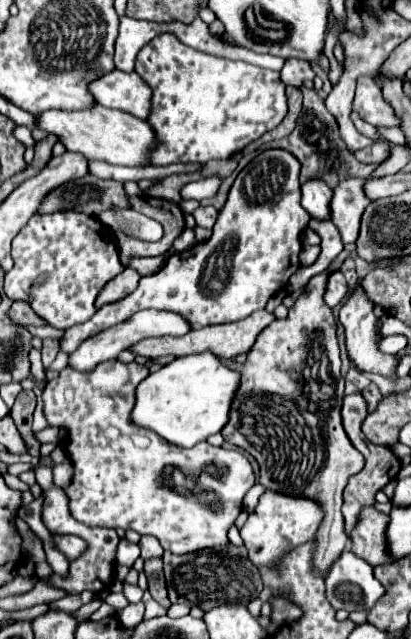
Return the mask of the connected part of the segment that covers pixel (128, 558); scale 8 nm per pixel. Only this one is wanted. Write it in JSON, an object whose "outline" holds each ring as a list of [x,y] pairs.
{"outline":[[[122,540],[122,542],[118,544],[118,550],[116,550],[116,562],[118,562],[118,564],[124,564],[124,566],[132,568],[132,564],[134,564],[134,560],[136,560],[138,556],[140,556],[138,544],[132,544],[132,542],[128,542],[128,540]]]}

